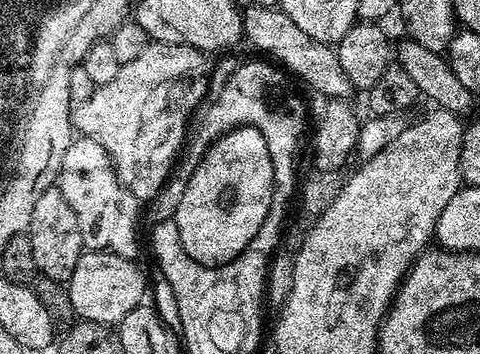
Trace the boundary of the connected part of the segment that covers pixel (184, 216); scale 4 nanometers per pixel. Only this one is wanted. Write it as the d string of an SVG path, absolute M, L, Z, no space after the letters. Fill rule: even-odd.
M251 125L230 129L206 152L204 159L200 159L196 171L192 171L192 179L188 179L188 187L184 187L184 195L180 195L180 203L174 208L172 220L180 231L184 251L188 251L196 263L204 265L224 265L236 259L248 247L248 243L252 243L256 231L260 231L264 224L273 194L274 172L264 135L260 135L260 131Z

